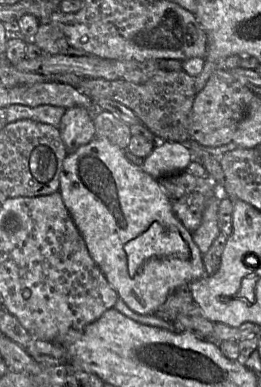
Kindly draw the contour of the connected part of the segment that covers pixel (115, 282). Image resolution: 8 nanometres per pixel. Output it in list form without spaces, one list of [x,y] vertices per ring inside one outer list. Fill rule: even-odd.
[[[94,138],[89,143],[80,146],[66,155],[60,174],[60,194],[74,224],[84,239],[87,251],[97,267],[105,276],[111,287],[117,292],[125,304],[141,315],[154,315],[167,297],[176,289],[188,285],[205,276],[202,254],[192,238],[192,233],[185,228],[175,215],[169,199],[163,192],[158,179],[144,172],[140,166],[131,163],[125,156],[125,151],[106,139]]]

